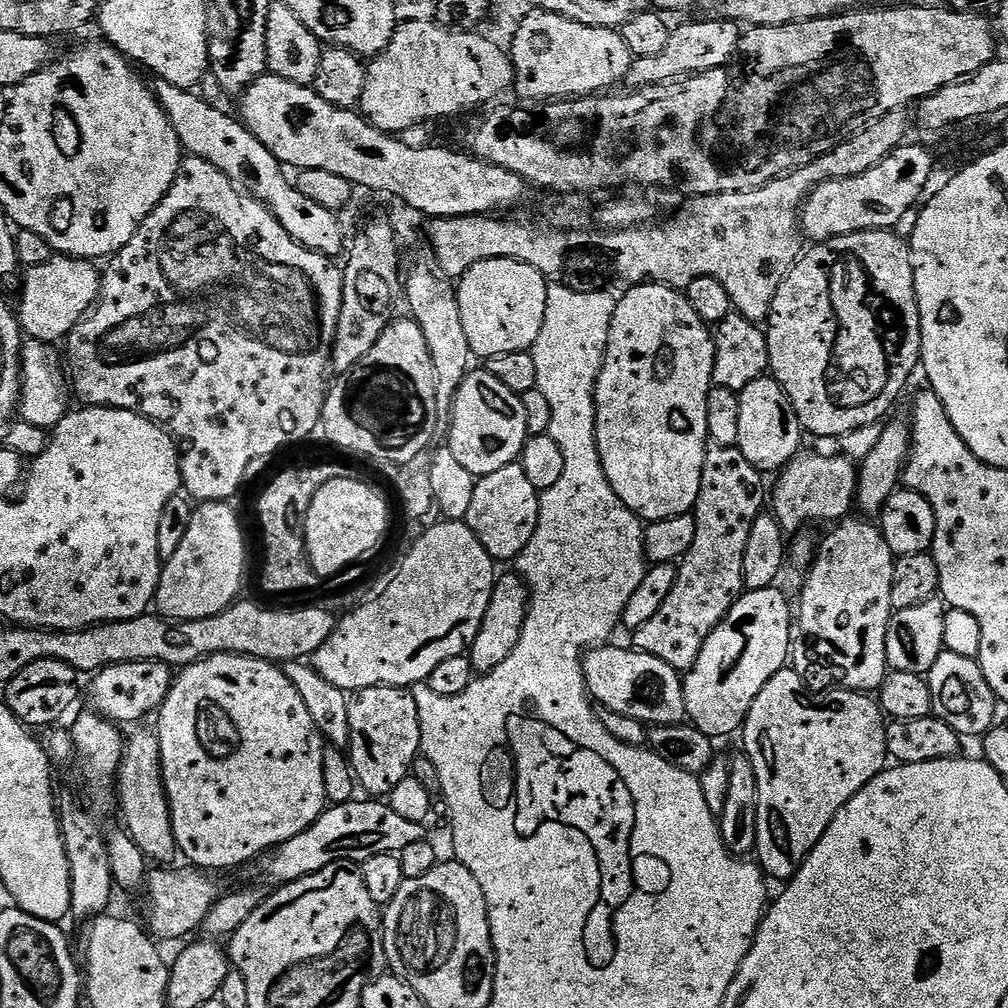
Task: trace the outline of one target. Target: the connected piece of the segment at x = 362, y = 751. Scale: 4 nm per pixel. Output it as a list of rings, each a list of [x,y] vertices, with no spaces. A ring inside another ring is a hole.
[[[367,688],[355,693],[349,699],[349,744],[347,755],[352,761],[352,770],[356,774],[359,787],[364,788],[369,797],[384,798],[398,786],[412,771],[412,763],[420,751],[420,723],[418,722],[418,706],[414,702],[411,691],[407,688]]]

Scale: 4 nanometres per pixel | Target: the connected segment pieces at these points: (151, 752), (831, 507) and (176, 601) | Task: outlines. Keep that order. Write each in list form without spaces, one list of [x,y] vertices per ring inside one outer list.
[[[144,728],[125,739],[124,757],[116,772],[114,792],[120,795],[120,812],[124,815],[125,824],[123,827],[145,857],[152,862],[164,862],[160,860],[168,860],[172,855],[175,857],[178,849],[172,829],[168,795],[164,789],[164,771],[160,765],[160,737],[153,729],[151,732]]]
[[[843,454],[836,456],[804,456],[796,459],[779,473],[780,481],[770,492],[770,508],[785,533],[796,534],[815,520],[839,522],[849,515],[856,504],[858,468]]]
[[[204,502],[193,511],[190,530],[174,558],[163,561],[154,608],[166,620],[210,618],[237,603],[244,584],[244,532],[228,502]]]

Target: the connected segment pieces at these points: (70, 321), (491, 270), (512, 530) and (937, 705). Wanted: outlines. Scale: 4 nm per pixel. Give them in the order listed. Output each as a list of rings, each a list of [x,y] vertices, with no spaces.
[[[59,254],[53,255],[51,260],[42,262],[42,266],[34,266],[33,268],[27,269],[22,276],[22,287],[18,293],[18,299],[20,299],[20,308],[18,304],[18,319],[20,326],[25,337],[41,340],[47,344],[56,344],[57,342],[63,341],[67,337],[68,333],[74,330],[74,326],[79,324],[85,316],[88,315],[90,309],[95,305],[96,301],[100,298],[100,277],[101,273],[96,272],[97,265],[90,260],[78,260],[75,256],[61,256]]]
[[[494,258],[470,266],[470,270],[459,277],[456,301],[473,357],[531,350],[534,342],[538,342],[538,334],[542,334],[548,286],[549,281],[534,270],[534,266],[517,260]]]
[[[517,462],[502,466],[502,470],[494,470],[494,474],[486,474],[477,479],[466,523],[478,542],[486,546],[493,560],[512,562],[518,554],[522,554],[522,550],[526,550],[526,542],[534,538],[539,509],[540,493],[530,483],[530,478],[526,478],[526,470]]]
[[[943,651],[938,662],[934,662],[934,666],[928,671],[926,679],[930,686],[932,715],[946,722],[946,726],[950,726],[958,735],[983,736],[997,723],[998,701],[986,678],[982,678],[982,670],[976,660]]]

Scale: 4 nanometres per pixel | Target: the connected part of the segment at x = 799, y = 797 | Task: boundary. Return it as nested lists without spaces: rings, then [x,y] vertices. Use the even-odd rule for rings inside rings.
[[[786,666],[778,674],[774,674],[774,678],[770,678],[770,682],[766,682],[766,686],[762,686],[762,694],[758,694],[758,698],[754,698],[754,706],[750,706],[748,717],[744,720],[743,751],[754,766],[754,778],[758,782],[758,826],[756,827],[754,856],[765,877],[772,879],[773,876],[774,879],[780,880],[779,882],[787,882],[795,876],[797,870],[804,865],[804,859],[811,854],[814,846],[822,838],[822,834],[826,834],[830,822],[834,822],[838,810],[842,810],[842,806],[846,806],[846,802],[850,802],[850,798],[854,798],[854,794],[861,792],[877,774],[883,772],[890,760],[886,750],[886,717],[879,703],[871,695],[863,692],[835,691],[811,692],[804,685],[803,678],[798,673],[791,672],[791,667]]]

